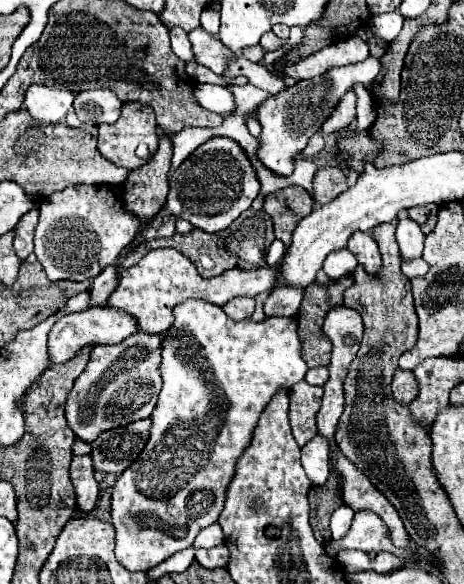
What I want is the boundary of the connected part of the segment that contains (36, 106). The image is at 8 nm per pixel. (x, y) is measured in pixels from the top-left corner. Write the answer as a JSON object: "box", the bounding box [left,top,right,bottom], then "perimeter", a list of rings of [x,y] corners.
{"box":[24,84,74,122],"perimeter":[[[34,84],[26,92],[24,108],[42,122],[64,122],[68,110],[72,108],[72,102],[74,94],[70,90]]]}

